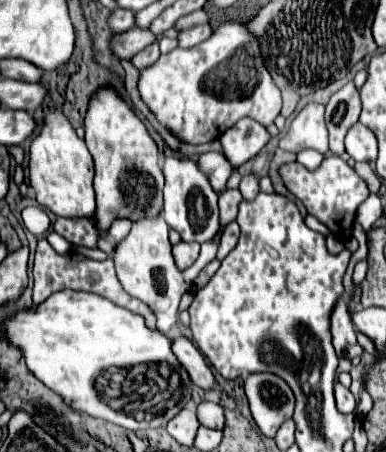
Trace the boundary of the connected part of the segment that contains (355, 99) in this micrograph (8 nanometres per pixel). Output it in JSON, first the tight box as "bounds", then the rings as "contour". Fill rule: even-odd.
{"bounds":[325,82,361,154],"contour":[[[349,82],[339,92],[335,92],[327,102],[325,122],[329,128],[329,148],[333,154],[345,152],[343,138],[347,130],[359,120],[359,114],[361,114],[359,90],[355,88],[353,82]]]}

